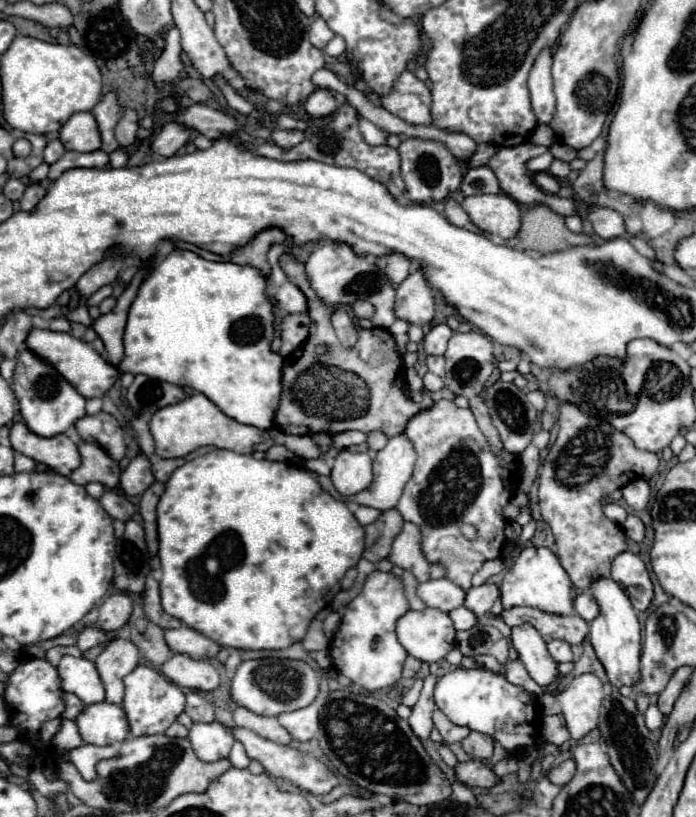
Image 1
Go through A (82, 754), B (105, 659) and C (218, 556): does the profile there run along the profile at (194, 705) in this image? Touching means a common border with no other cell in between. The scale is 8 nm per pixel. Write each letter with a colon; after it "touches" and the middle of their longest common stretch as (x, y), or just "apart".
A: apart
B: apart
C: apart

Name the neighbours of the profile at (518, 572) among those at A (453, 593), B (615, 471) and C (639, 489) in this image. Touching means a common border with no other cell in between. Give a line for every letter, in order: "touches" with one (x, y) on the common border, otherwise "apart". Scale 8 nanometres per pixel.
A: apart
B: touches (565, 571)
C: apart

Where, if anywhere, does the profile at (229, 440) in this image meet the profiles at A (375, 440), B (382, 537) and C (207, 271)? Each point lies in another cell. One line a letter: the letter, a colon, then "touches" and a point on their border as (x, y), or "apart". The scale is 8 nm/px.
A: apart
B: apart
C: touches (227, 414)

